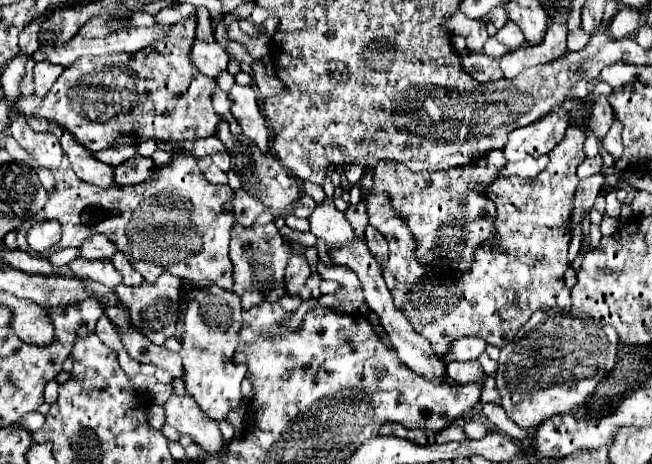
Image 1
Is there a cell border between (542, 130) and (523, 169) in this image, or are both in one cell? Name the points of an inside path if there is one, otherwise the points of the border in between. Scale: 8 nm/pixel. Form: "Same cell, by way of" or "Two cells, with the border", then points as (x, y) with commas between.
Two cells, with the border (507, 163), (520, 161), (529, 155), (534, 158), (539, 158), (543, 155), (548, 156)

